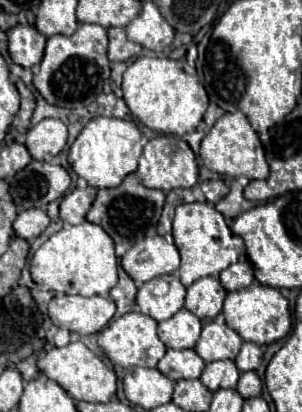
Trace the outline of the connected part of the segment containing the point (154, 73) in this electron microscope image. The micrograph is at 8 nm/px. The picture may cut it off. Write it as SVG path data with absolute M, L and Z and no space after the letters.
M136 58L124 72L122 92L137 123L176 136L194 132L209 105L208 94L200 84L196 68L186 61L170 58Z

